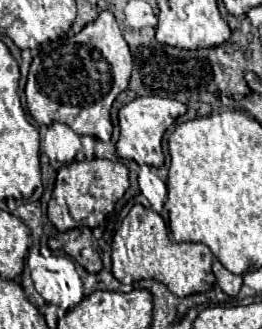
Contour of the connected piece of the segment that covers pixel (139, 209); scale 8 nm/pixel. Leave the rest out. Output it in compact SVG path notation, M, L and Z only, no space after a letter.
M133 205L129 215L117 229L111 243L111 259L113 259L113 277L119 279L121 283L155 279L161 281L177 297L203 293L215 281L211 271L211 263L215 261L215 257L211 249L203 243L171 241L163 217L143 205Z

